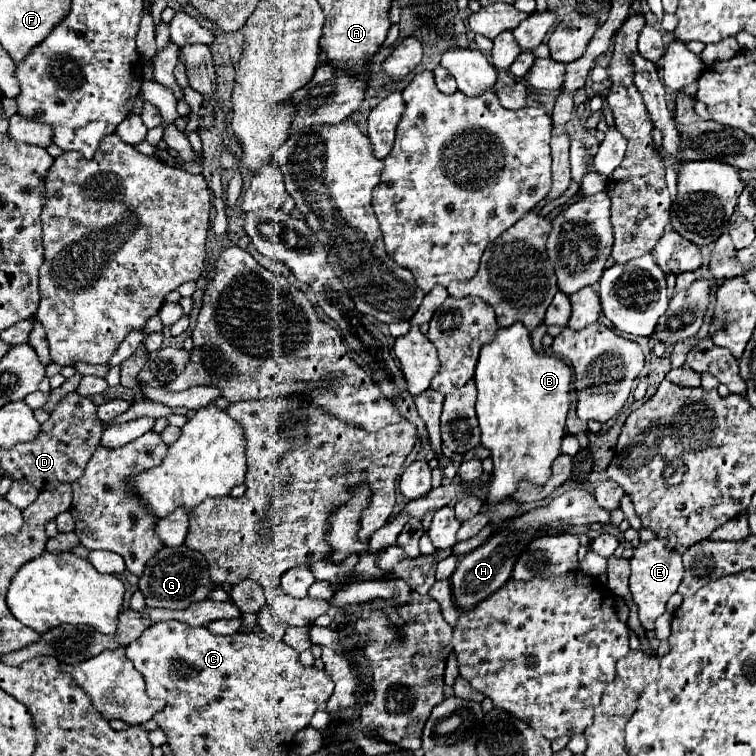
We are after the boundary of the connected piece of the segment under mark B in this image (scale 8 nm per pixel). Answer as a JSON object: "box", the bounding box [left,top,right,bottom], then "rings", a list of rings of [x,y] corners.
{"box":[476,322,570,508],"rings":[[[514,322],[510,328],[500,328],[490,344],[484,344],[476,364],[476,414],[482,430],[482,446],[492,452],[494,472],[488,484],[488,506],[494,508],[504,498],[510,498],[520,480],[544,484],[550,478],[550,464],[560,456],[560,444],[566,428],[566,414],[570,408],[570,368],[564,360],[544,356],[534,350],[528,328]]]}

